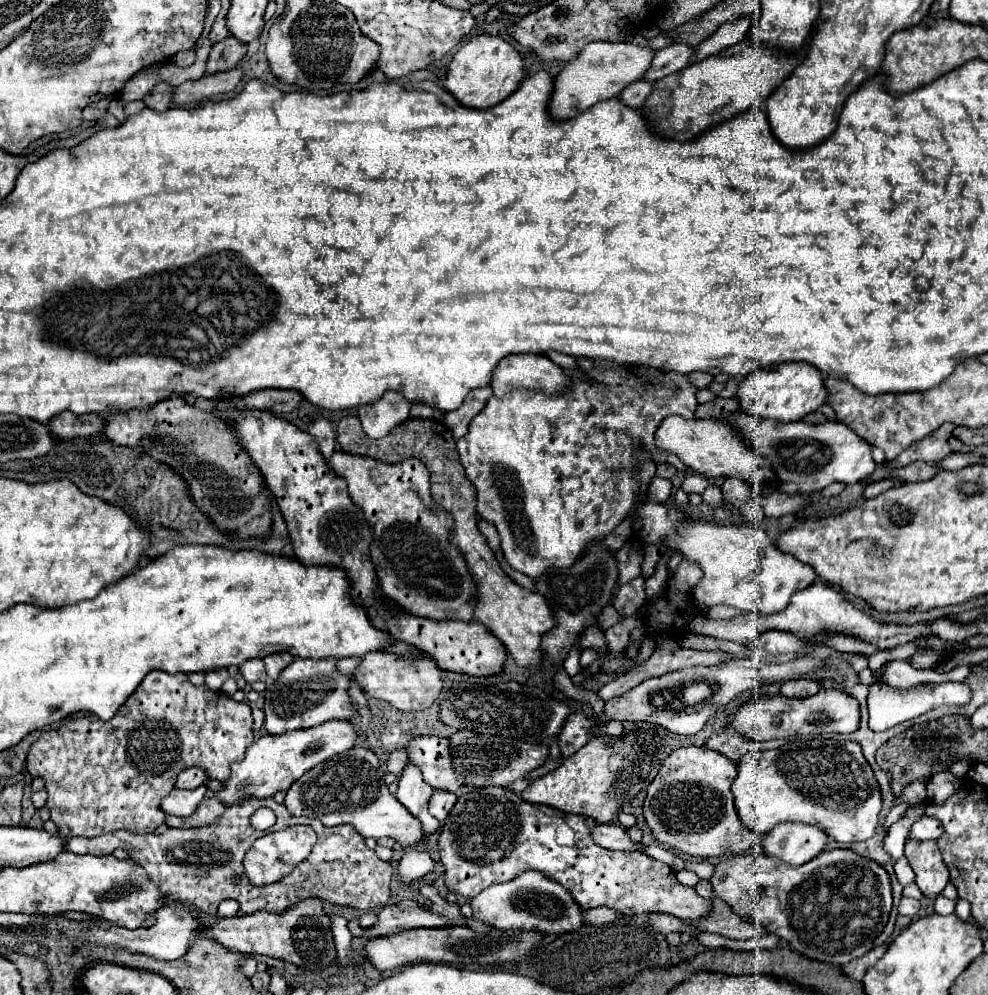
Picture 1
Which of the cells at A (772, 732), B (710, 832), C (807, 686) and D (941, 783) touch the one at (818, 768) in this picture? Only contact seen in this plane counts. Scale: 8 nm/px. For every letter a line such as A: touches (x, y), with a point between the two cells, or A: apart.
A: touches (801, 736)
B: touches (734, 804)
C: apart
D: apart

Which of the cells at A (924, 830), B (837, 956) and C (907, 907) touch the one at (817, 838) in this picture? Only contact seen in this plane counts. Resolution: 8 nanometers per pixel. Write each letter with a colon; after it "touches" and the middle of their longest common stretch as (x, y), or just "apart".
A: apart
B: touches (787, 862)
C: apart

